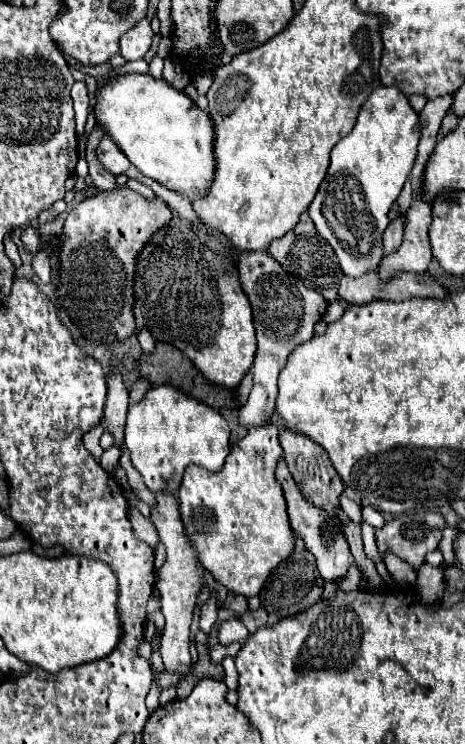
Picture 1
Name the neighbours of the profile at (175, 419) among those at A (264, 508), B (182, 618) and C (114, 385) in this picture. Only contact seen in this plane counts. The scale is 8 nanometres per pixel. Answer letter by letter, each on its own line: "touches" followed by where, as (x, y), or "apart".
A: touches (203, 467)
B: touches (165, 490)
C: touches (125, 422)

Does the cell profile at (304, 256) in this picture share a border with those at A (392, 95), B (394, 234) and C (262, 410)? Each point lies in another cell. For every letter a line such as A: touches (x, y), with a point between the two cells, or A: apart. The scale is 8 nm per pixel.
A: touches (326, 241)
B: apart
C: touches (296, 277)

